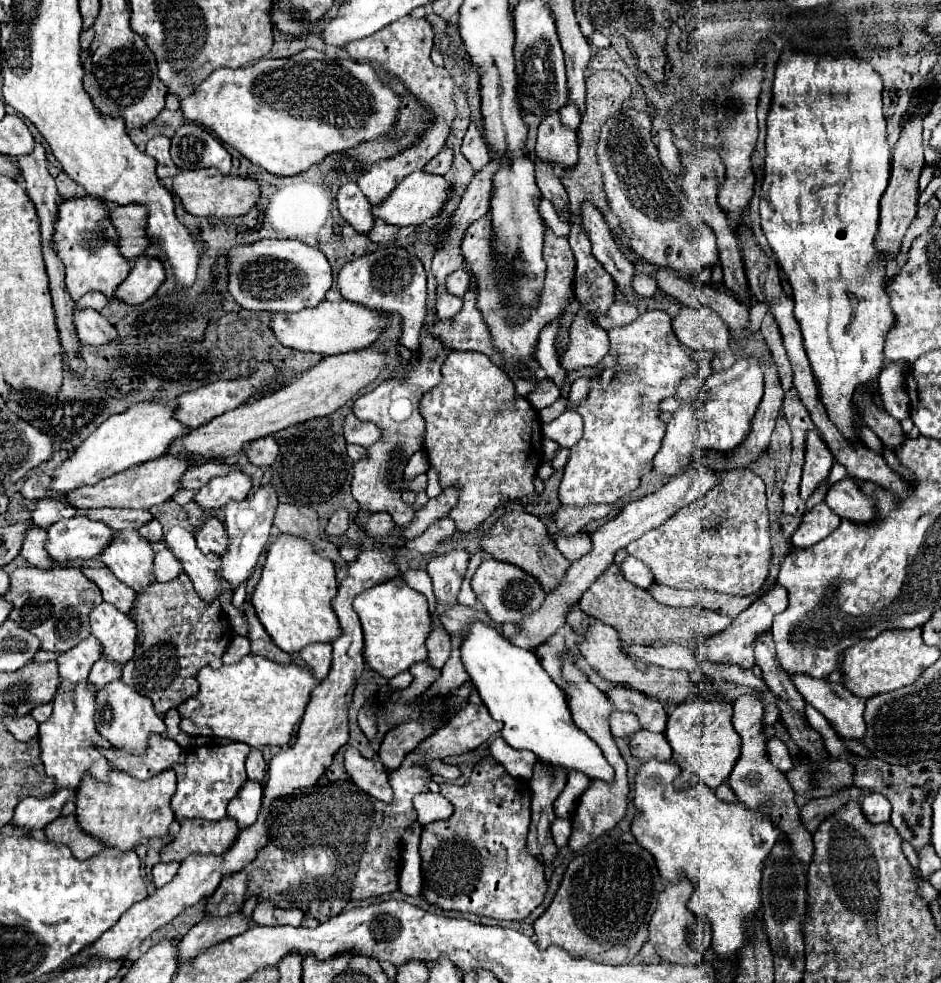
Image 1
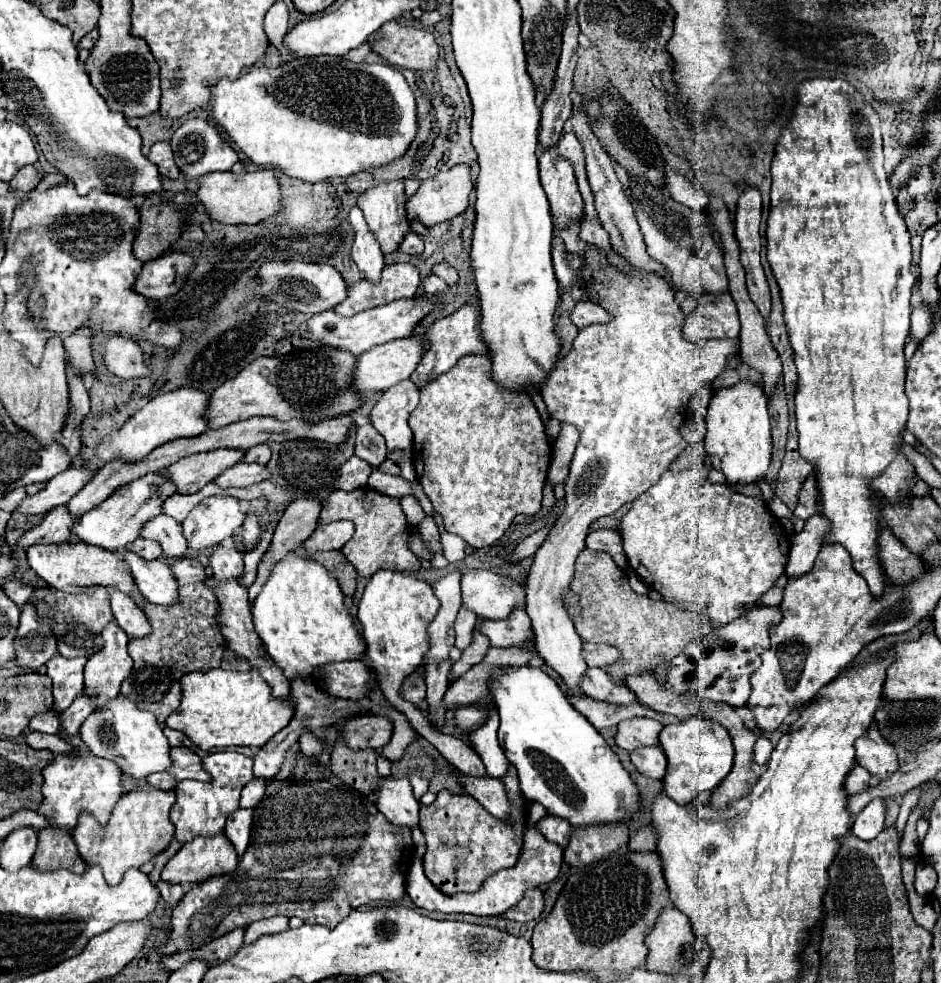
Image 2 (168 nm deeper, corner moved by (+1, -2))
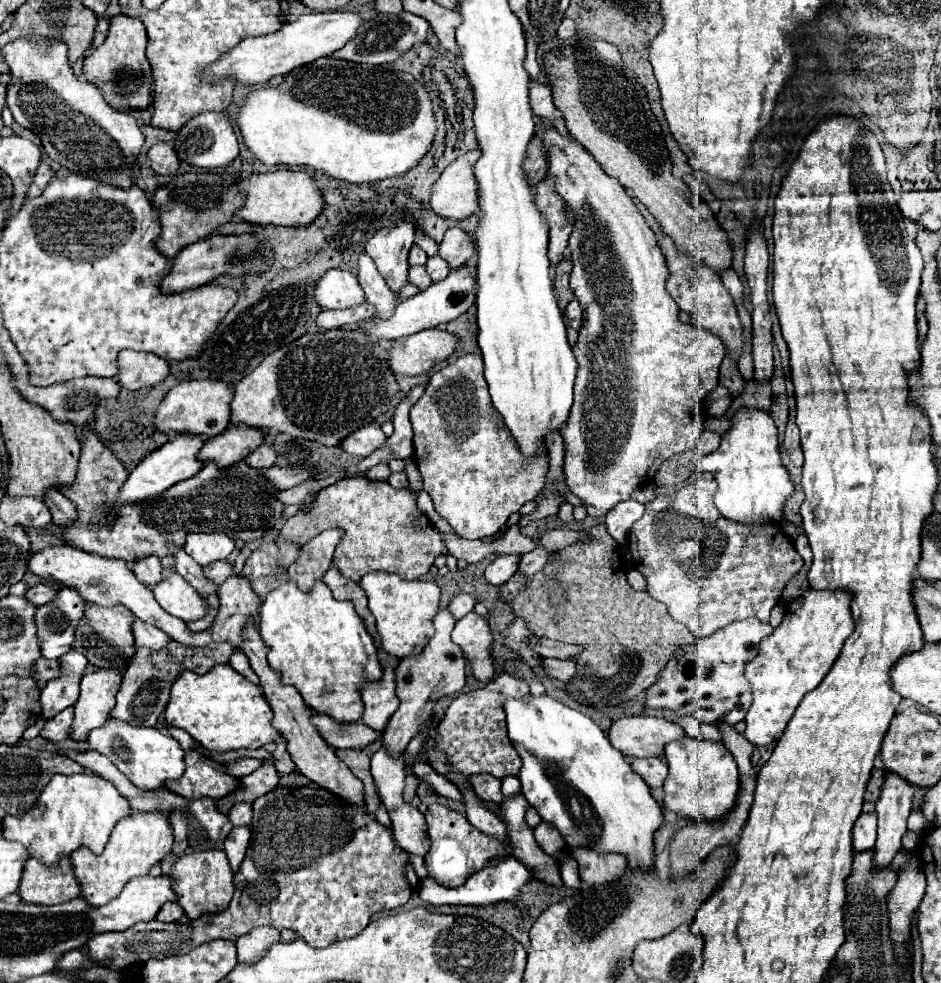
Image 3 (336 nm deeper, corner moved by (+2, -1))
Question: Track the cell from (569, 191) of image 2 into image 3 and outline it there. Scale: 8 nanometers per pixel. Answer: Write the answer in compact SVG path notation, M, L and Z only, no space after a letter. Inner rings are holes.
M547 176L543 182L537 184L537 206L543 212L543 218L547 220L549 226L549 262L551 266L559 264L563 258L563 252L567 248L567 240L573 228L573 220L571 220L571 210L563 204L563 200L559 200L559 194L553 192L553 180L551 176Z

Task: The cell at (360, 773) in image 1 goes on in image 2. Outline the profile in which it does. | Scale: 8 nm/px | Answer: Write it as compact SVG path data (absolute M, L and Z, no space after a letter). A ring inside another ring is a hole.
M382 777L374 789L376 807L392 825L418 825L418 809L420 803L412 795L412 787L408 779Z

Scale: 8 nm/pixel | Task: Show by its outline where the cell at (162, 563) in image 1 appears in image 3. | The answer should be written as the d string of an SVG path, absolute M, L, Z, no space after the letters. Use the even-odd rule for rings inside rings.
M219 560L219 562L209 564L207 568L203 568L203 572L205 572L207 578L215 580L217 584L223 584L223 582L231 576L231 572L233 572L233 564L231 564L229 560Z

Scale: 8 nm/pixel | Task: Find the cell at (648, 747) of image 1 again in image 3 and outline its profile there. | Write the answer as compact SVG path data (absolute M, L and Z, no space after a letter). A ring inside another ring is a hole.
M645 758L633 760L631 768L647 782L649 788L661 788L667 778L667 764L661 758Z

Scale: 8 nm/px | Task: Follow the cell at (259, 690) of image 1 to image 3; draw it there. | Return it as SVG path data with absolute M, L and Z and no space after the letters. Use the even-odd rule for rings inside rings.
M215 666L203 676L189 670L183 672L173 682L171 698L165 708L165 720L175 728L189 732L209 752L261 748L281 738L271 724L273 710L261 690L249 680L243 680L231 666Z

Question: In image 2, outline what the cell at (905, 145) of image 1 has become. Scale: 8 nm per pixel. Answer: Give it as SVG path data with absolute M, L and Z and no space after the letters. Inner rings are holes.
M902 185L902 187L898 189L898 193L896 193L896 205L898 205L898 211L900 211L902 215L906 215L910 209L914 209L916 203L914 203L914 199L910 197L906 185Z

